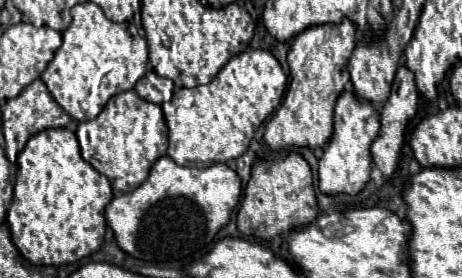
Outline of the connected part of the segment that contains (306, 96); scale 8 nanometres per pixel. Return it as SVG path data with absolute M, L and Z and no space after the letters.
M345 18L339 26L337 24L323 24L313 26L295 36L291 50L289 50L289 72L291 84L285 94L283 104L267 122L263 142L275 150L289 150L289 148L323 148L333 134L333 108L341 92L351 86L349 80L349 58L355 50L355 32L357 28Z

